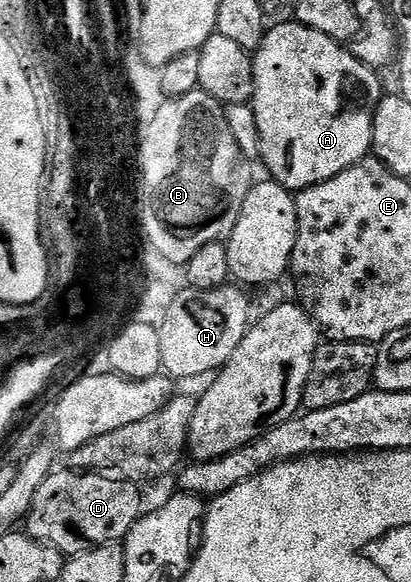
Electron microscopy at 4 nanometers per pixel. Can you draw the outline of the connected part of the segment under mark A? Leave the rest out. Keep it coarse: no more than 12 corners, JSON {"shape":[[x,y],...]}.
{"shape":[[290,20],[252,55],[268,177],[370,157],[382,79]]}

